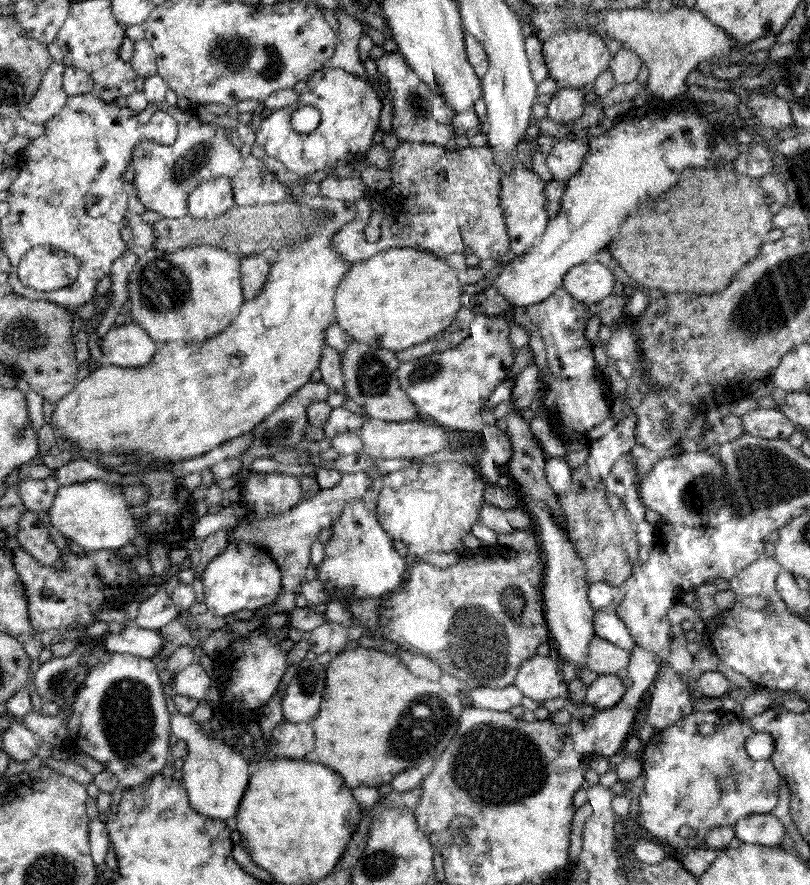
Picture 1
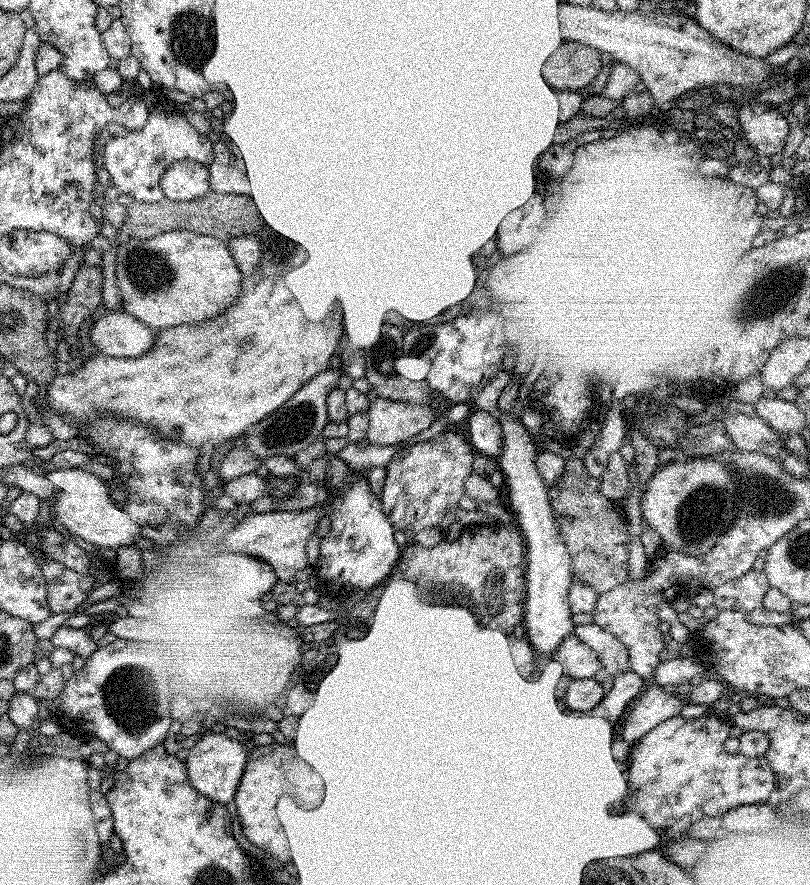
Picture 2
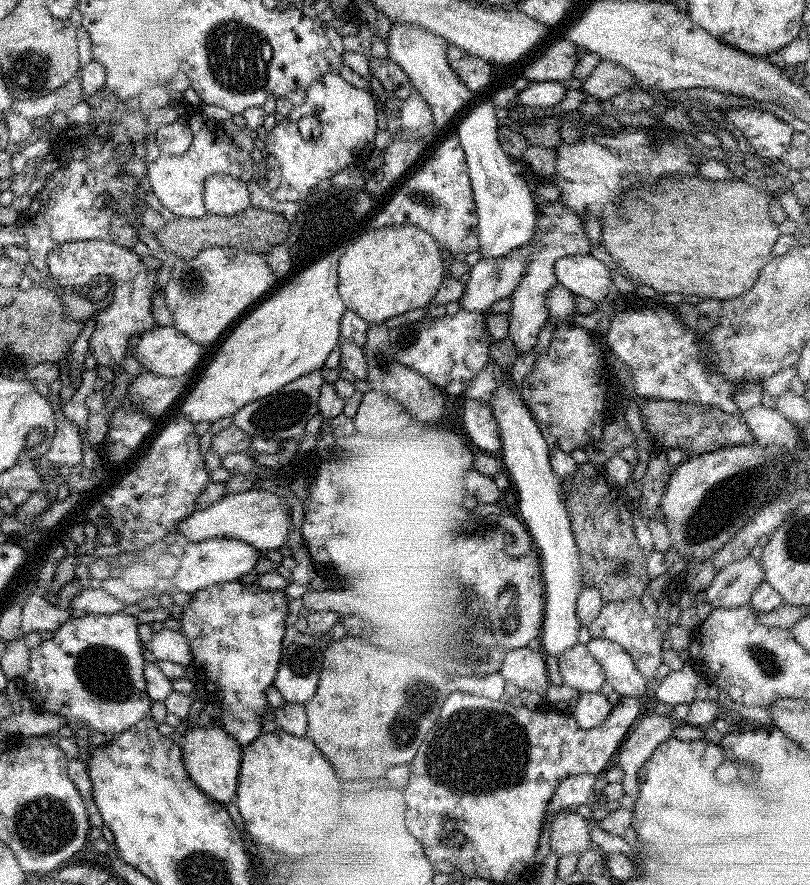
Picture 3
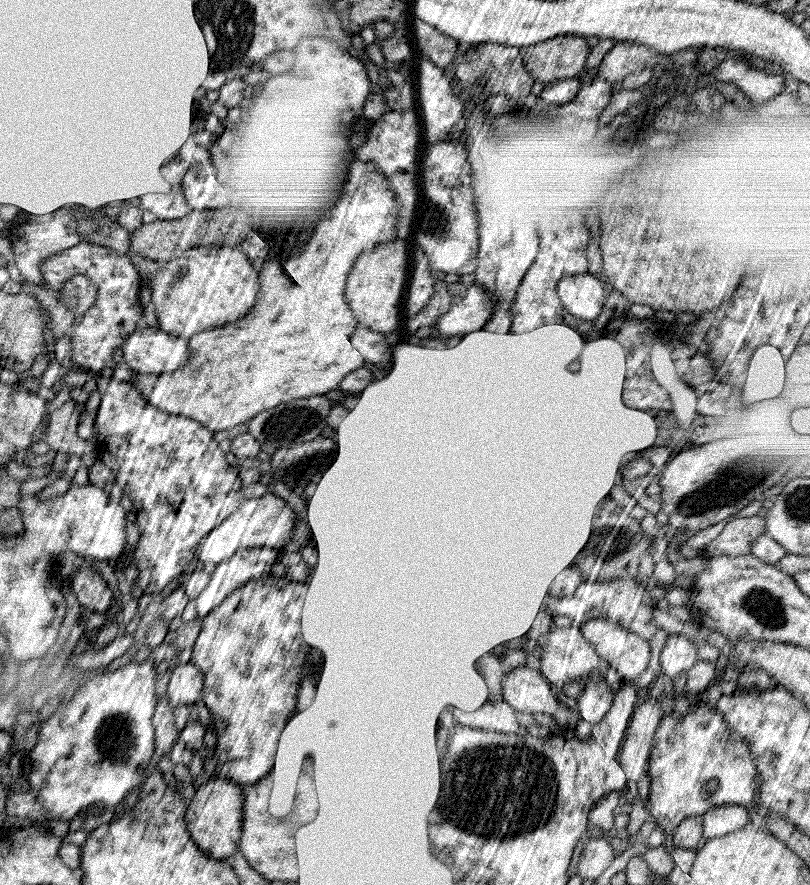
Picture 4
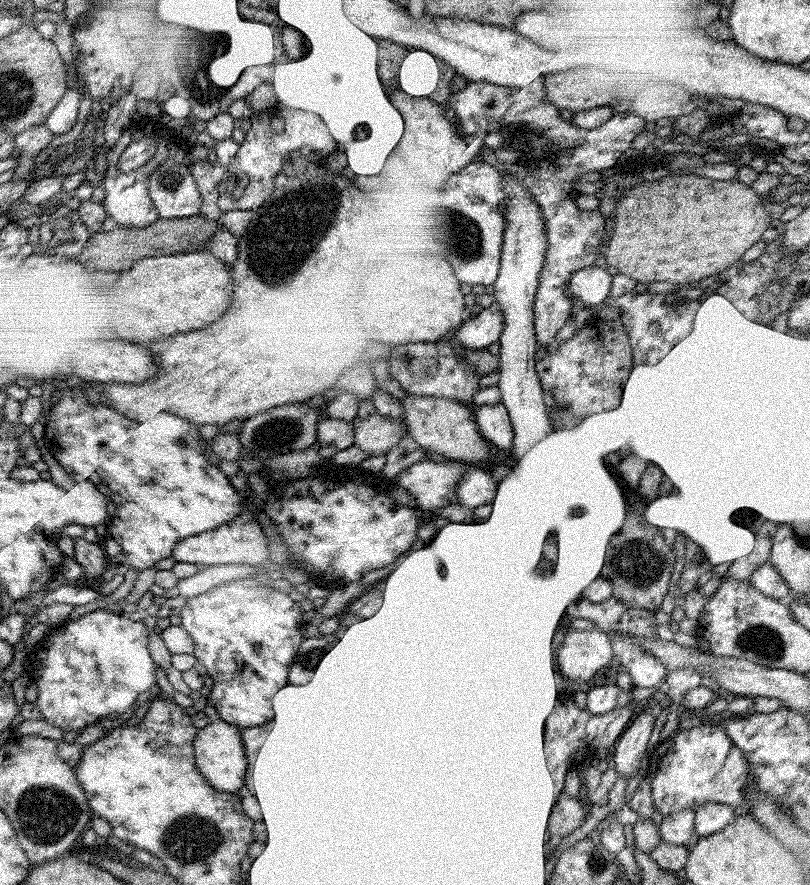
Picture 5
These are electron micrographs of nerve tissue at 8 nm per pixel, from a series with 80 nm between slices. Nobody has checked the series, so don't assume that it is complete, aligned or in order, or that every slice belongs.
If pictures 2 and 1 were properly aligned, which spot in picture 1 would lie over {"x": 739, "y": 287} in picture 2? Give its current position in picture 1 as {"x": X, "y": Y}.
{"x": 749, "y": 286}

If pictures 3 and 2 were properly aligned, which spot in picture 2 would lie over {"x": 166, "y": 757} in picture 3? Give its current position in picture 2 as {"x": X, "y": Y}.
{"x": 175, "y": 773}

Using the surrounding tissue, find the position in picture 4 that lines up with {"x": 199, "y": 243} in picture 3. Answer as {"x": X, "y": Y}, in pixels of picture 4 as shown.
{"x": 181, "y": 242}

